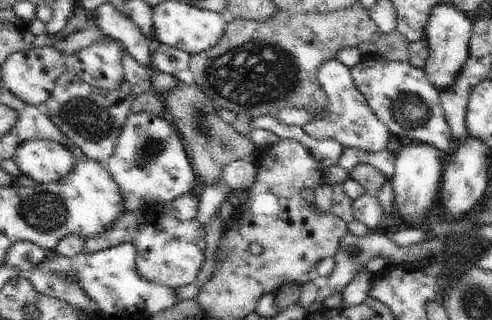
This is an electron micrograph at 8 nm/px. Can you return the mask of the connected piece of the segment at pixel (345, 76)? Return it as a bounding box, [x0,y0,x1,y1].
[303,57,391,151]

